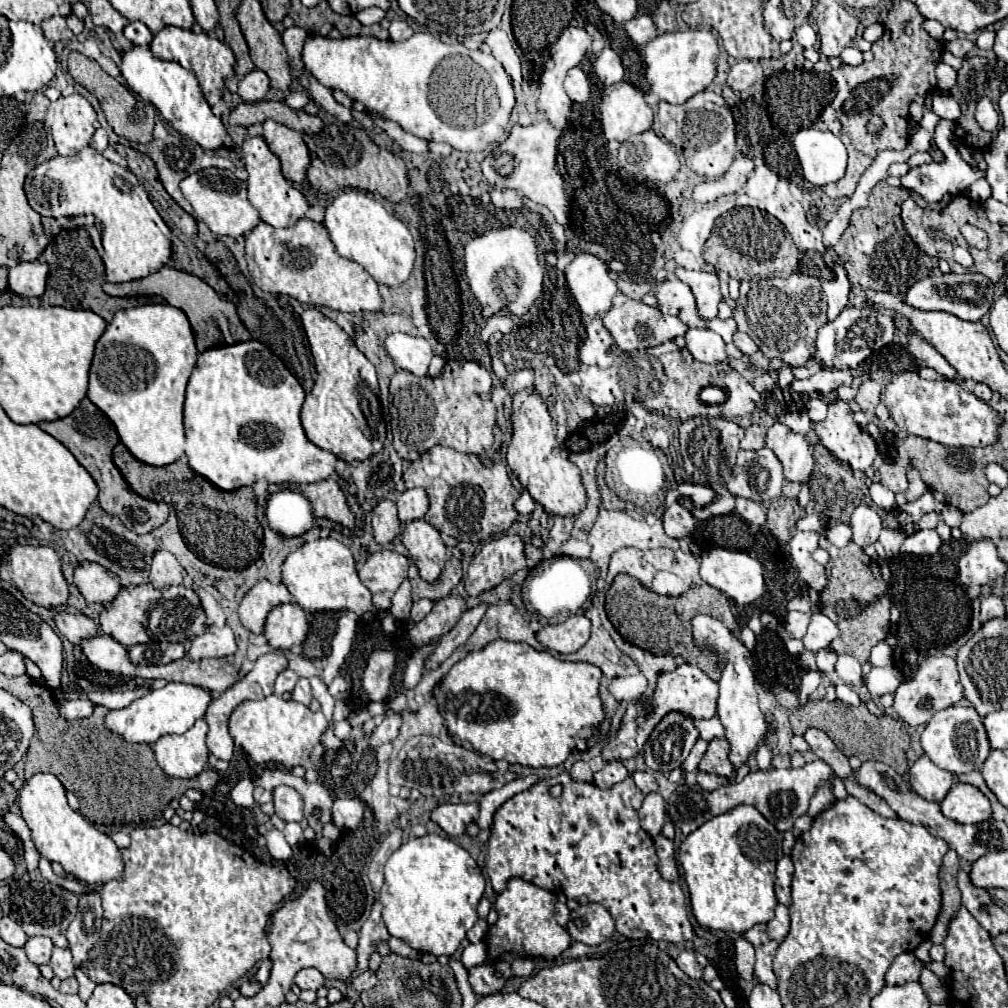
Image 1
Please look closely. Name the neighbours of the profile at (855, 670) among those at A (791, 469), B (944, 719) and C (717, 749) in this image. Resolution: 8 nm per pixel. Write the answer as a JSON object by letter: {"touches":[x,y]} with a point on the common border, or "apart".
{"A":"apart","B":"apart","C":"apart"}

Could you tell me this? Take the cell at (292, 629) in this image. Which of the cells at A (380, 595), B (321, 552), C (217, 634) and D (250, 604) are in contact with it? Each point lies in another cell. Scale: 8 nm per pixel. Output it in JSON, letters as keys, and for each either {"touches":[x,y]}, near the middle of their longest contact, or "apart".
{"A":"apart","B":{"touches":[301,607]},"C":"apart","D":{"touches":[271,609]}}

